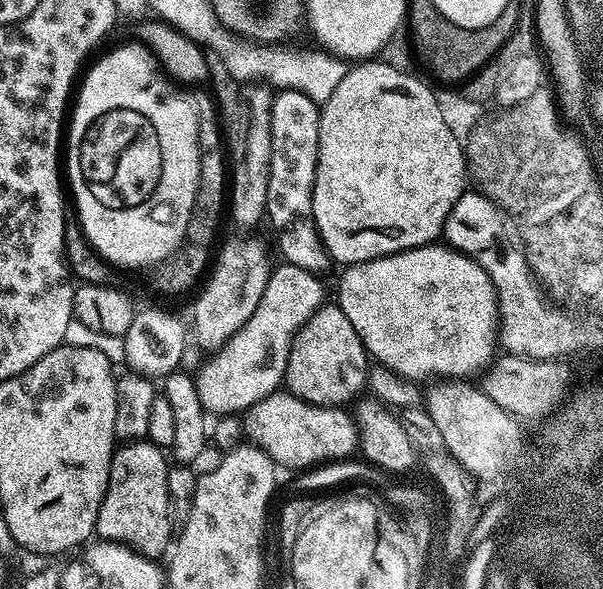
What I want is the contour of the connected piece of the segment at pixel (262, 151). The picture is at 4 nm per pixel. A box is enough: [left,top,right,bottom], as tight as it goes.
[227,90,273,230]

